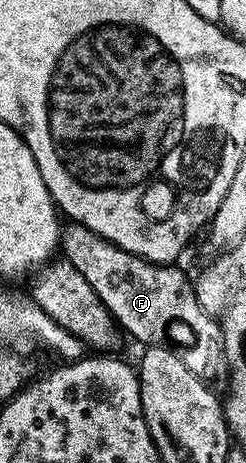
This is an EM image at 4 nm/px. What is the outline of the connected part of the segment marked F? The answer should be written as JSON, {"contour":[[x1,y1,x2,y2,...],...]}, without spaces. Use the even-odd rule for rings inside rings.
{"contour":[[70,222,61,227,60,250,61,253,66,253,63,254,65,261,70,262,72,268,76,268,76,272,80,272,80,276,84,276,84,280,88,280,88,284,92,284,92,292,96,292,96,296,100,296,104,308,108,308,108,312,113,316,115,323,125,333,127,330,136,341,146,342,142,344,147,347,165,343,167,341,166,329,173,322,186,322,190,334,223,336,221,323,213,315,200,308,191,279,186,279,185,272,177,270,179,268,177,265,149,262,132,252,124,252,119,246,96,236,96,232,84,228,79,222]]}

